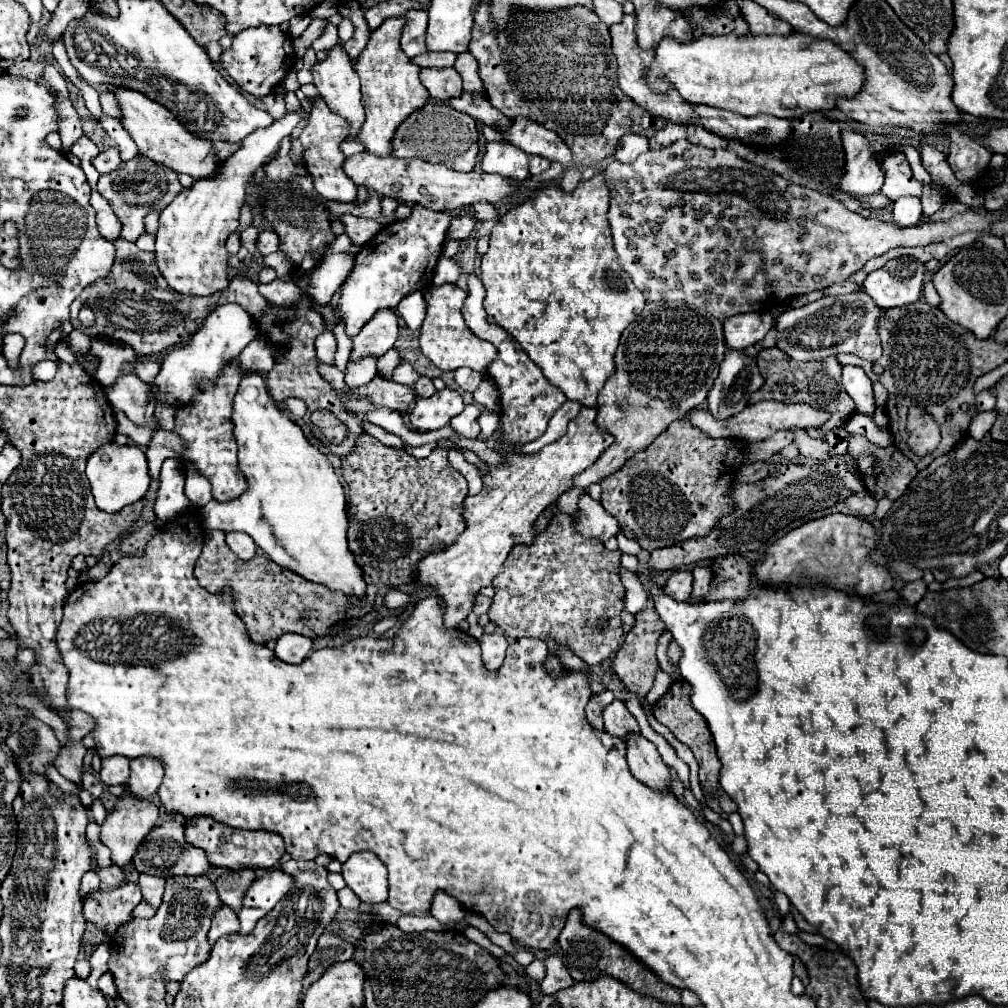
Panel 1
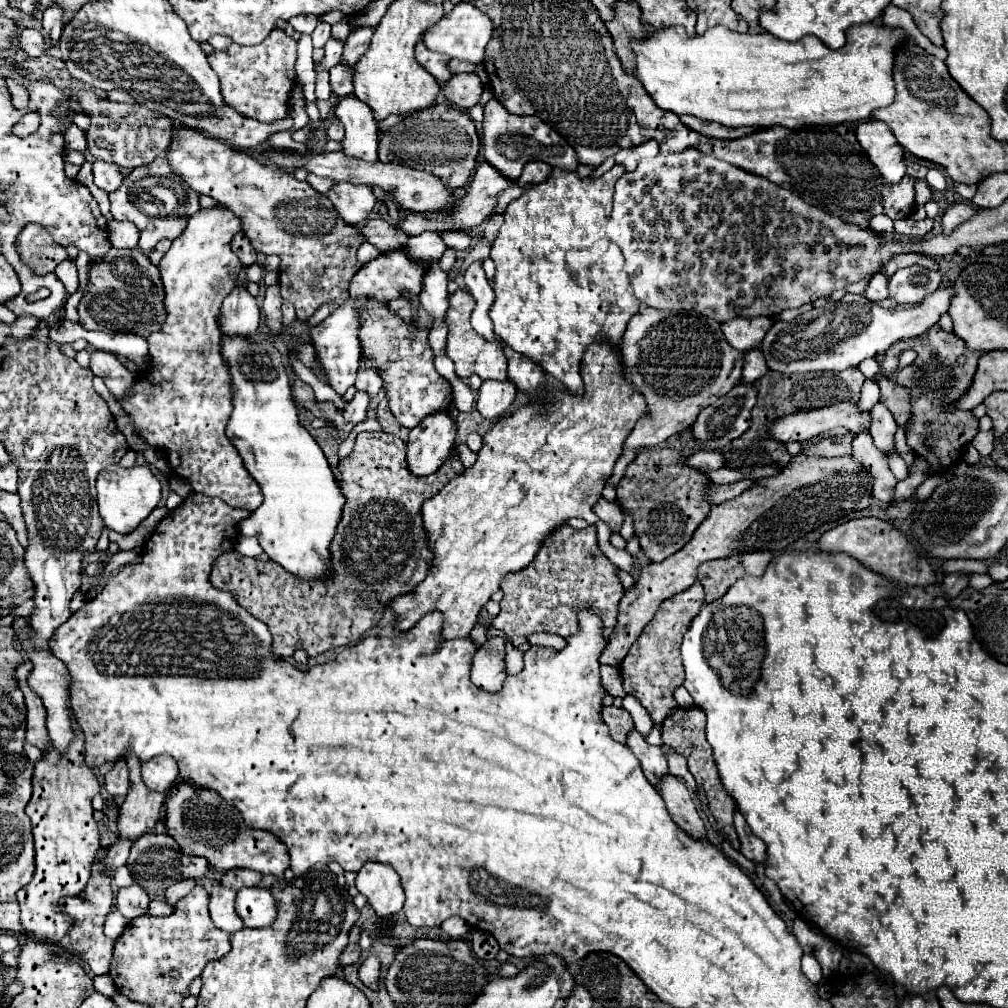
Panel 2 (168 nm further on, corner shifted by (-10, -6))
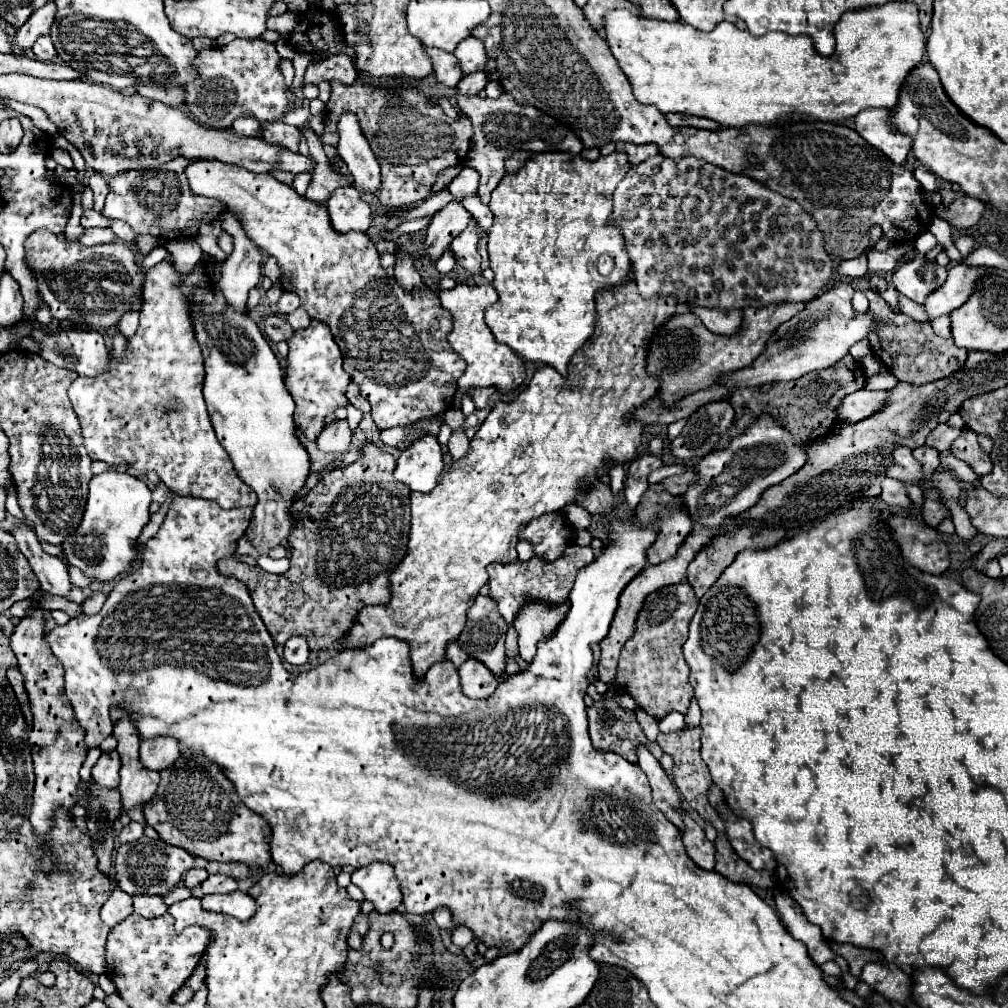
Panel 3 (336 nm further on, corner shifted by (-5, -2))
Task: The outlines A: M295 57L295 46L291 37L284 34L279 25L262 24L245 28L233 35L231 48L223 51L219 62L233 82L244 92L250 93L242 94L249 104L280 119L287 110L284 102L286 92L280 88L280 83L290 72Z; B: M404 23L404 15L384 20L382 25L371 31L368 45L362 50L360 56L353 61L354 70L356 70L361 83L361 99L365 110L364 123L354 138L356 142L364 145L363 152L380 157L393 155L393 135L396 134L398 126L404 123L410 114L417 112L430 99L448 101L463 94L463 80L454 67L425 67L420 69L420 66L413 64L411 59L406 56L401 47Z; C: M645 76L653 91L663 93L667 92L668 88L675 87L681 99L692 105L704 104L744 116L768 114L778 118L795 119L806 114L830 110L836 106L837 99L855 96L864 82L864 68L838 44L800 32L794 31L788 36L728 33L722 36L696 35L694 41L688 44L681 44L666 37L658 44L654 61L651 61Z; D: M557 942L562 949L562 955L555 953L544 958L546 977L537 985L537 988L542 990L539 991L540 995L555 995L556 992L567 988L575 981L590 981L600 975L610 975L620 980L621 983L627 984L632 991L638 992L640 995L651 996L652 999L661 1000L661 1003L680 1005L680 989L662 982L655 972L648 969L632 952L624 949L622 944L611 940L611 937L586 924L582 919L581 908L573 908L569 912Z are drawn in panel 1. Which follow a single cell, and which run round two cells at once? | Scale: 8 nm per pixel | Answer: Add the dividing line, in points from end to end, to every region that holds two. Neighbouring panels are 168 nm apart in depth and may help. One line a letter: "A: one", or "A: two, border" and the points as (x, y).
A: two, border (279, 88), (277, 87), (262, 97), (250, 94)
B: two, border (421, 69), (418, 73), (419, 80), (431, 98)
C: one
D: two, border (562, 955), (564, 967), (574, 981)

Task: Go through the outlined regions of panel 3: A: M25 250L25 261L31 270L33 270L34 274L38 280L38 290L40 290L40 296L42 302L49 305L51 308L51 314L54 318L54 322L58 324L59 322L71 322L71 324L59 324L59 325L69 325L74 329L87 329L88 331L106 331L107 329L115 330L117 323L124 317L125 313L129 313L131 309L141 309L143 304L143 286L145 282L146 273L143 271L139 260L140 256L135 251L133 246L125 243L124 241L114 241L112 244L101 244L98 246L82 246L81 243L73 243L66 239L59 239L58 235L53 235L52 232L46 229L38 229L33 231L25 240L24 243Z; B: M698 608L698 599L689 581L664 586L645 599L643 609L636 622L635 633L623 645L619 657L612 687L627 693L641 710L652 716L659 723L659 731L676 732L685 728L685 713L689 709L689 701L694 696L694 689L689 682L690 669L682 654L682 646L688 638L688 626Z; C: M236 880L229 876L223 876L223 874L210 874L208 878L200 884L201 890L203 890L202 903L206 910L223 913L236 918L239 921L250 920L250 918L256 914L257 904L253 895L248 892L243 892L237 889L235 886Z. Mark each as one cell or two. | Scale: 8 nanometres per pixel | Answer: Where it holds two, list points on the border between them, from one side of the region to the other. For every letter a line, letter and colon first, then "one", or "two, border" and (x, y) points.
A: one
B: two, border (684, 715), (680, 711), (673, 709), (658, 722)
C: two, border (235, 888), (227, 893), (205, 895)

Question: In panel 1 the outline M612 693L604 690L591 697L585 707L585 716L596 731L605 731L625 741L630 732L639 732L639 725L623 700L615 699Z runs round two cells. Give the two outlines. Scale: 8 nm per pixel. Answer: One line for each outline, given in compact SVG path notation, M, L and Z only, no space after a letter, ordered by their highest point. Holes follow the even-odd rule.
M604 690L601 694L597 694L590 698L585 707L585 716L589 724L596 729L596 731L605 731L603 723L603 711L608 704L615 700L613 692Z
M615 699L604 708L603 723L608 735L617 736L617 739L623 741L630 732L639 732L638 722L628 711L623 700Z

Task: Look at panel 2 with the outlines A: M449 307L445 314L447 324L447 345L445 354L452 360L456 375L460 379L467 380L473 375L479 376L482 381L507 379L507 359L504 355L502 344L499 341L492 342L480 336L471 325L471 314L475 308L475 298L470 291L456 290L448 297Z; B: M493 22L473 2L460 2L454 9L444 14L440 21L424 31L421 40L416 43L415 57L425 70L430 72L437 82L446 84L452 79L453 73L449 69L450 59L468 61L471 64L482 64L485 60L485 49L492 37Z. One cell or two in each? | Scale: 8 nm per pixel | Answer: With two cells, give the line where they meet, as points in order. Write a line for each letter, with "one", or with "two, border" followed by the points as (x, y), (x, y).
A: one
B: two, border (421, 38), (429, 49), (445, 54), (450, 58)

